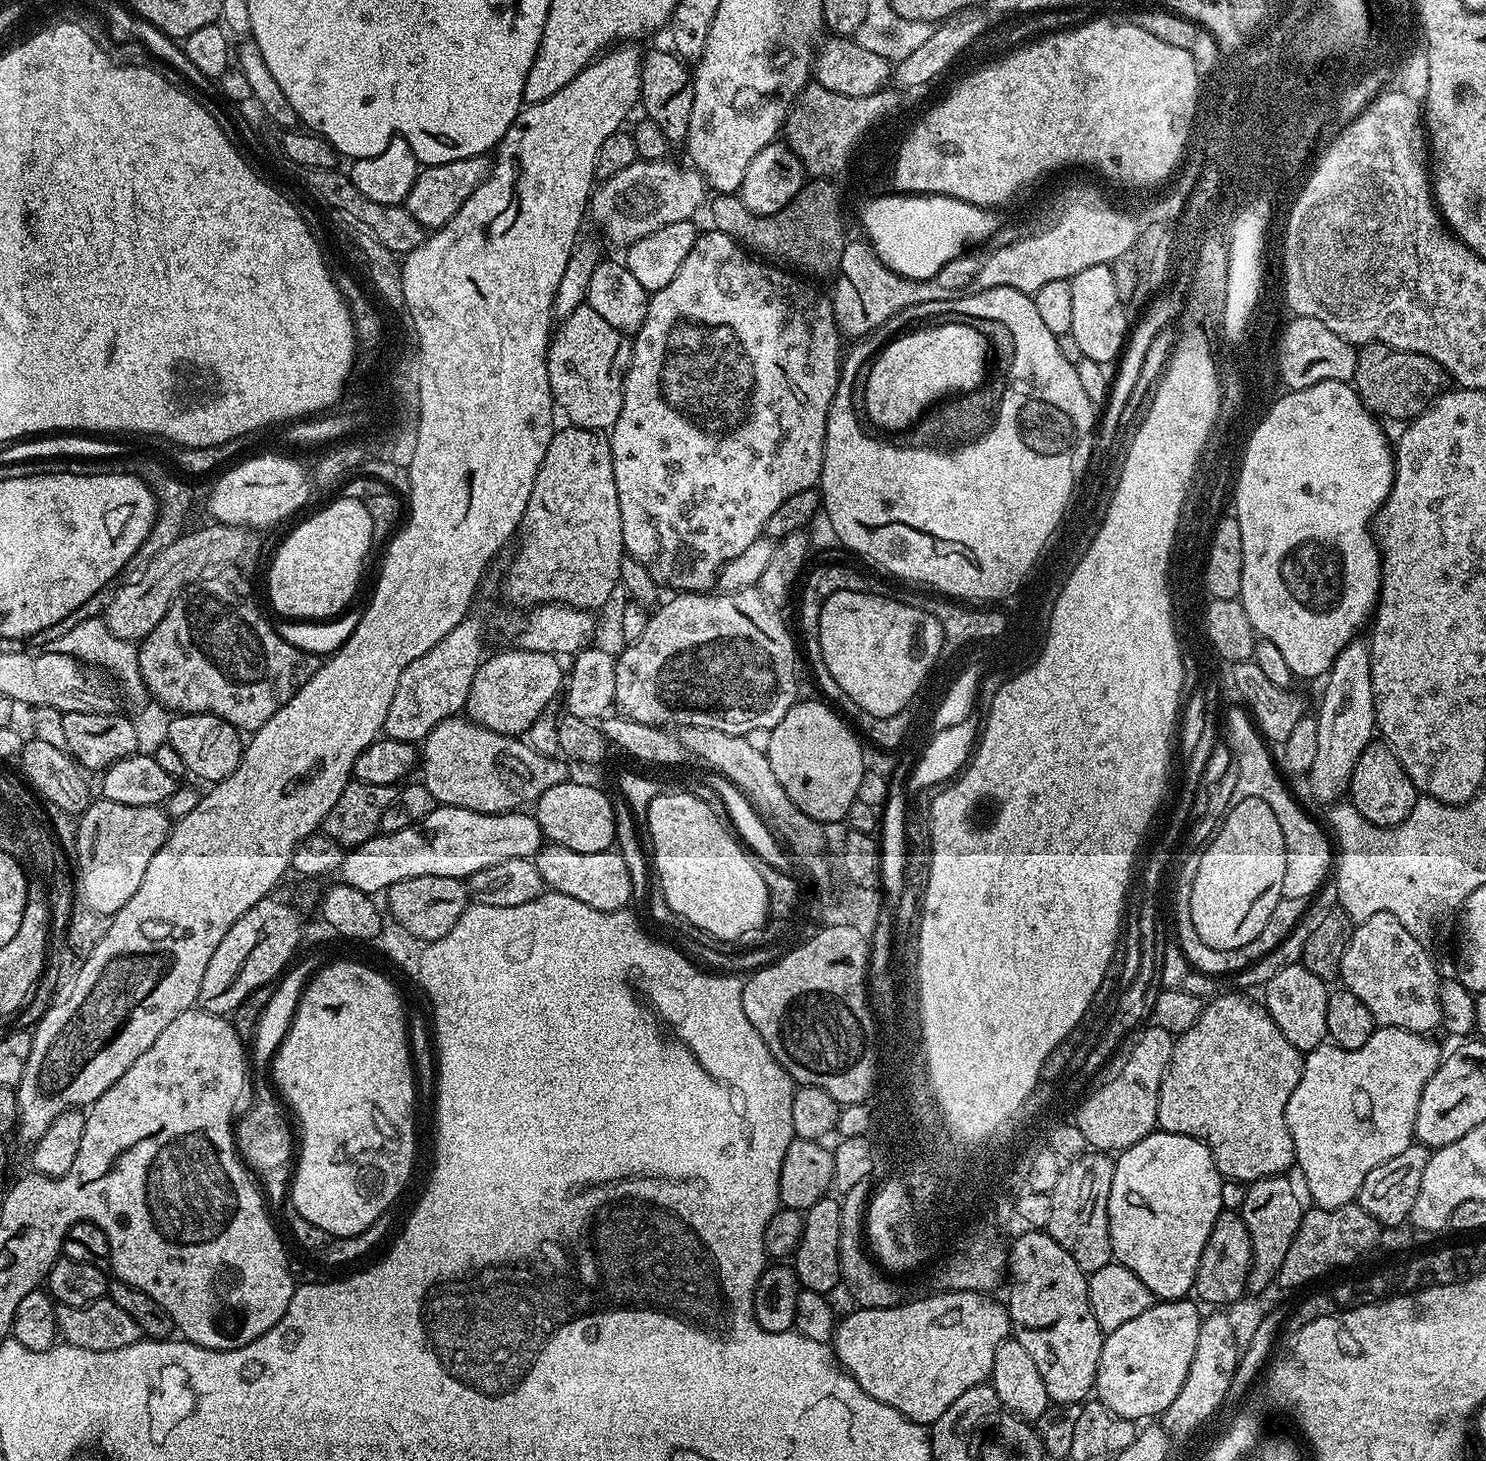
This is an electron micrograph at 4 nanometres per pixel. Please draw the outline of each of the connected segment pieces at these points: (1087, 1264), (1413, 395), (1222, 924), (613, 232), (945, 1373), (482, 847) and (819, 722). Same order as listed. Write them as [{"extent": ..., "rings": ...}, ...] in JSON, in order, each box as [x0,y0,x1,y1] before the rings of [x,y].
[{"extent":[1046,1151,1116,1274],"rings":[[[1089,1151],[1071,1161],[1061,1171],[1058,1186],[1051,1192],[1050,1222],[1046,1229],[1048,1235],[1078,1262],[1085,1274],[1102,1270],[1102,1266],[1113,1263],[1114,1253],[1108,1229],[1108,1199],[1110,1182],[1116,1173],[1116,1166],[1111,1155]]]},{"extent":[1354,344,1446,422],"rings":[[[1366,344],[1356,353],[1354,387],[1364,407],[1381,417],[1407,422],[1420,415],[1441,392],[1445,391],[1446,373],[1426,354],[1407,352],[1389,344]]]},{"extent":[1192,800,1286,948],"rings":[[[1243,800],[1244,804],[1235,801],[1228,808],[1222,823],[1216,829],[1210,843],[1212,856],[1204,856],[1204,864],[1200,864],[1200,876],[1196,876],[1196,892],[1192,892],[1192,920],[1196,920],[1196,928],[1200,928],[1200,936],[1208,940],[1208,944],[1216,944],[1216,948],[1236,948],[1236,944],[1244,944],[1244,940],[1252,940],[1256,932],[1260,932],[1260,924],[1268,920],[1268,912],[1272,912],[1272,904],[1276,904],[1276,895],[1282,894],[1282,878],[1286,878],[1286,842],[1282,838],[1282,826],[1278,826],[1278,818],[1274,818],[1274,810],[1264,808],[1258,800]]]},{"extent":[590,159,706,246],"rings":[[[637,159],[636,163],[626,166],[626,170],[618,170],[610,179],[603,181],[593,191],[590,199],[590,220],[600,227],[600,232],[612,244],[627,246],[638,242],[638,238],[646,238],[654,234],[654,230],[662,230],[662,226],[670,226],[670,222],[682,222],[692,220],[695,212],[700,207],[705,207],[706,185],[704,175],[691,166],[679,168],[676,164],[668,164],[667,159],[642,160]]]},{"extent":[834,1291,1010,1426],"rings":[[[937,1291],[937,1296],[892,1305],[891,1308],[861,1308],[841,1319],[834,1329],[834,1355],[843,1371],[853,1376],[877,1404],[896,1408],[915,1424],[931,1426],[966,1390],[985,1383],[992,1375],[998,1346],[1010,1336],[1008,1309],[982,1292]]]},{"extent":[338,806,542,894],"rings":[[[447,806],[433,807],[426,818],[414,822],[414,826],[406,826],[406,830],[397,832],[380,832],[374,838],[362,842],[360,847],[345,851],[344,861],[338,873],[339,883],[349,884],[369,894],[387,893],[390,886],[398,882],[406,882],[406,878],[422,878],[423,876],[445,876],[446,878],[467,878],[478,870],[486,870],[490,866],[498,866],[498,862],[510,859],[527,860],[535,857],[542,847],[542,833],[535,815],[527,811],[514,812],[475,812],[465,808]]]},{"extent":[766,700,866,826],"rings":[[[812,700],[806,701],[805,704],[793,704],[786,718],[782,718],[782,722],[778,722],[778,726],[771,729],[766,755],[774,770],[774,778],[782,782],[782,790],[790,794],[794,806],[798,806],[810,818],[831,826],[835,820],[843,821],[847,817],[850,806],[856,801],[858,782],[862,782],[866,765],[864,752],[856,741],[857,733],[827,703],[824,704],[815,704]]]}]

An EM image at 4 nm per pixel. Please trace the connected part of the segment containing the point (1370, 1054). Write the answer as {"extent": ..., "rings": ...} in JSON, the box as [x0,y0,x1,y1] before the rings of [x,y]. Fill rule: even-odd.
{"extent":[1286,1026,1442,1208],"rings":[[[1383,1026],[1377,1027],[1370,1038],[1370,1042],[1366,1042],[1366,1046],[1362,1046],[1358,1050],[1346,1050],[1334,1043],[1325,1042],[1319,1044],[1313,1052],[1304,1056],[1302,1078],[1298,1082],[1298,1086],[1294,1086],[1294,1090],[1290,1094],[1290,1102],[1286,1102],[1286,1126],[1290,1130],[1290,1138],[1294,1142],[1294,1150],[1296,1151],[1295,1167],[1297,1169],[1300,1167],[1300,1172],[1304,1175],[1305,1182],[1308,1183],[1308,1192],[1312,1195],[1311,1203],[1315,1207],[1341,1208],[1353,1203],[1357,1199],[1359,1188],[1370,1170],[1374,1170],[1376,1166],[1382,1166],[1383,1163],[1396,1158],[1398,1154],[1402,1154],[1407,1147],[1414,1143],[1416,1135],[1414,1122],[1418,1114],[1420,1095],[1426,1086],[1426,1082],[1430,1082],[1430,1078],[1438,1070],[1441,1059],[1442,1051],[1440,1052],[1439,1046],[1427,1035],[1411,1032],[1405,1028],[1385,1028]]]}

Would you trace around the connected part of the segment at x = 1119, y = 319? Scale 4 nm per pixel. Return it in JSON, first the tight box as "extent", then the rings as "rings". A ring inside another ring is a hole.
{"extent":[1071,264,1130,366],"rings":[[[1107,264],[1090,266],[1072,277],[1074,326],[1071,332],[1084,356],[1105,366],[1119,357],[1130,331],[1130,316],[1119,301],[1115,276]]]}

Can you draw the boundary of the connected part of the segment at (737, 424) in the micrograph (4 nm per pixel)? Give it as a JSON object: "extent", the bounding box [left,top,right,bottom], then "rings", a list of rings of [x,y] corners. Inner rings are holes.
{"extent":[608,230,842,592],"rings":[[[715,230],[701,231],[690,254],[678,266],[678,274],[662,290],[651,293],[642,326],[632,340],[632,357],[624,373],[622,410],[618,422],[610,430],[608,445],[612,451],[614,486],[618,490],[618,506],[622,510],[624,550],[633,556],[665,589],[681,592],[708,592],[717,583],[717,573],[724,564],[762,536],[770,514],[794,494],[811,489],[820,479],[824,465],[826,422],[836,383],[840,381],[842,333],[836,325],[831,299],[815,288],[815,283],[779,266],[753,258],[736,241]]]}

